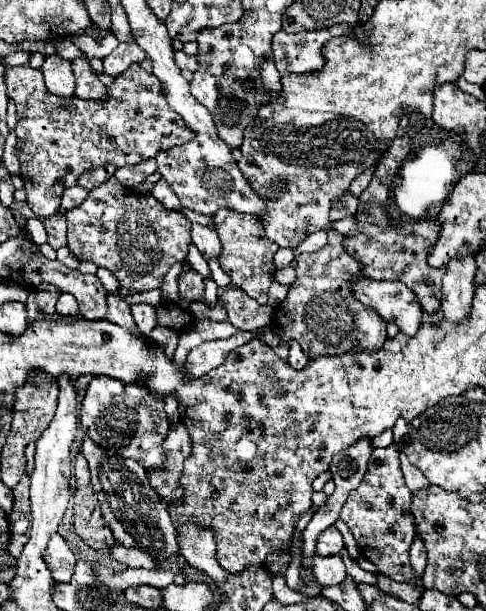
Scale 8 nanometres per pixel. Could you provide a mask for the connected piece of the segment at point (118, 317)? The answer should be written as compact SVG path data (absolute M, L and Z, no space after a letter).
M121 293L109 295L109 311L107 311L105 319L129 329L131 333L139 333L139 329L133 321L133 315L131 315L131 305L125 301L125 297Z

